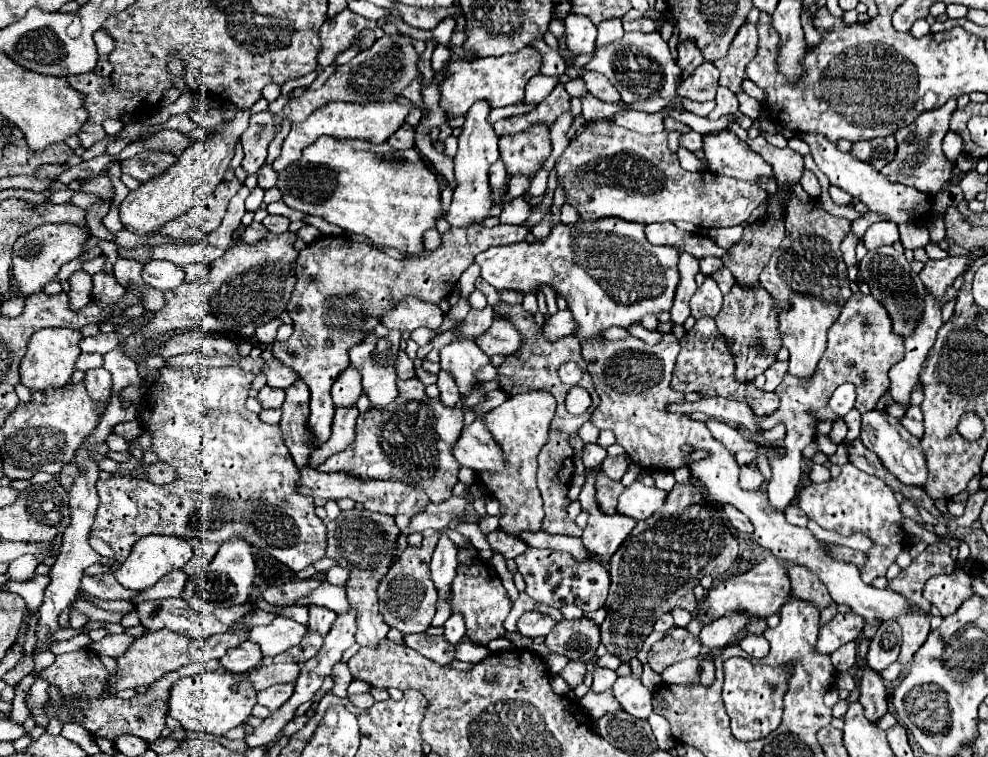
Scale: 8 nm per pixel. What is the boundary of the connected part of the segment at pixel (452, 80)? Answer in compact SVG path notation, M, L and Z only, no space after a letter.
M524 47L518 53L502 55L502 57L482 57L474 61L462 61L456 59L446 71L444 81L440 83L442 101L440 105L448 111L448 115L464 115L472 103L478 99L486 99L490 107L506 107L520 103L524 99L524 87L530 81L530 77L540 73L542 55L534 47Z

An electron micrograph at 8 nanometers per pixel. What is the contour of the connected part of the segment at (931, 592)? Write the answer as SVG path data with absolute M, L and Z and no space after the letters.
M962 569L950 575L938 575L924 585L924 597L940 609L942 617L948 617L972 595L970 583L972 577Z

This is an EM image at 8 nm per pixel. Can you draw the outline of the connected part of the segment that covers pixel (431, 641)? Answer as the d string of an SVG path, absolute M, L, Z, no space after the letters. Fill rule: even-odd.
M418 633L418 635L406 635L404 637L406 645L424 655L430 661L436 661L438 665L450 665L454 659L454 647L448 645L444 637L432 637L428 633Z

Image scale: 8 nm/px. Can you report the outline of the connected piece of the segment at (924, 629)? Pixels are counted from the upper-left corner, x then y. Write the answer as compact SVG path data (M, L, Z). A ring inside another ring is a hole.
M904 615L898 625L902 627L902 649L900 649L900 657L898 663L902 665L900 677L906 675L908 663L912 661L914 653L924 645L928 633L930 633L930 619L928 617L920 617L920 615Z

